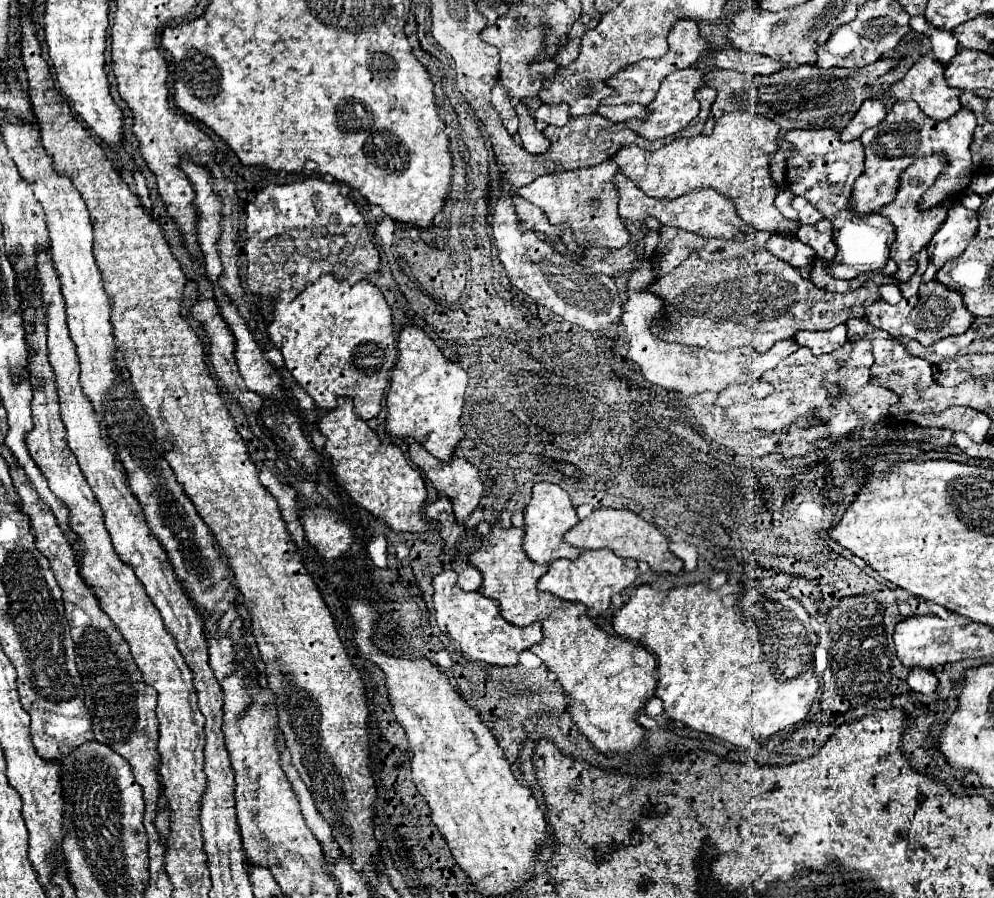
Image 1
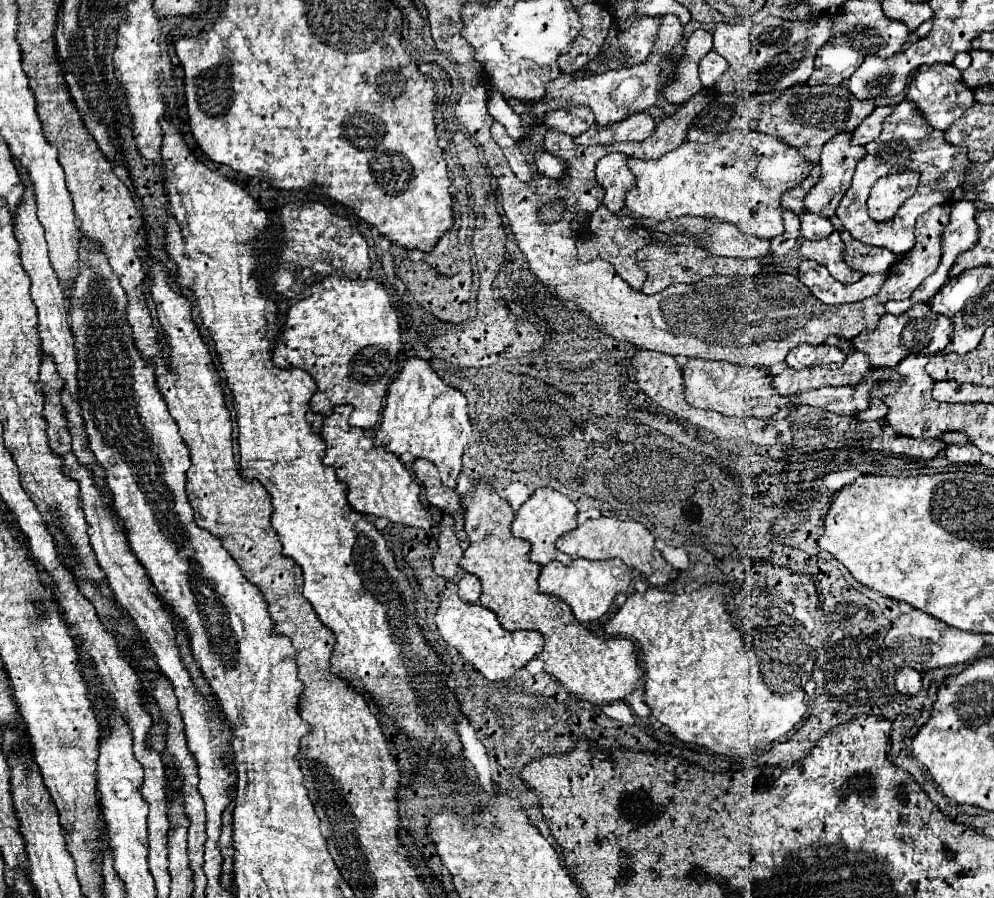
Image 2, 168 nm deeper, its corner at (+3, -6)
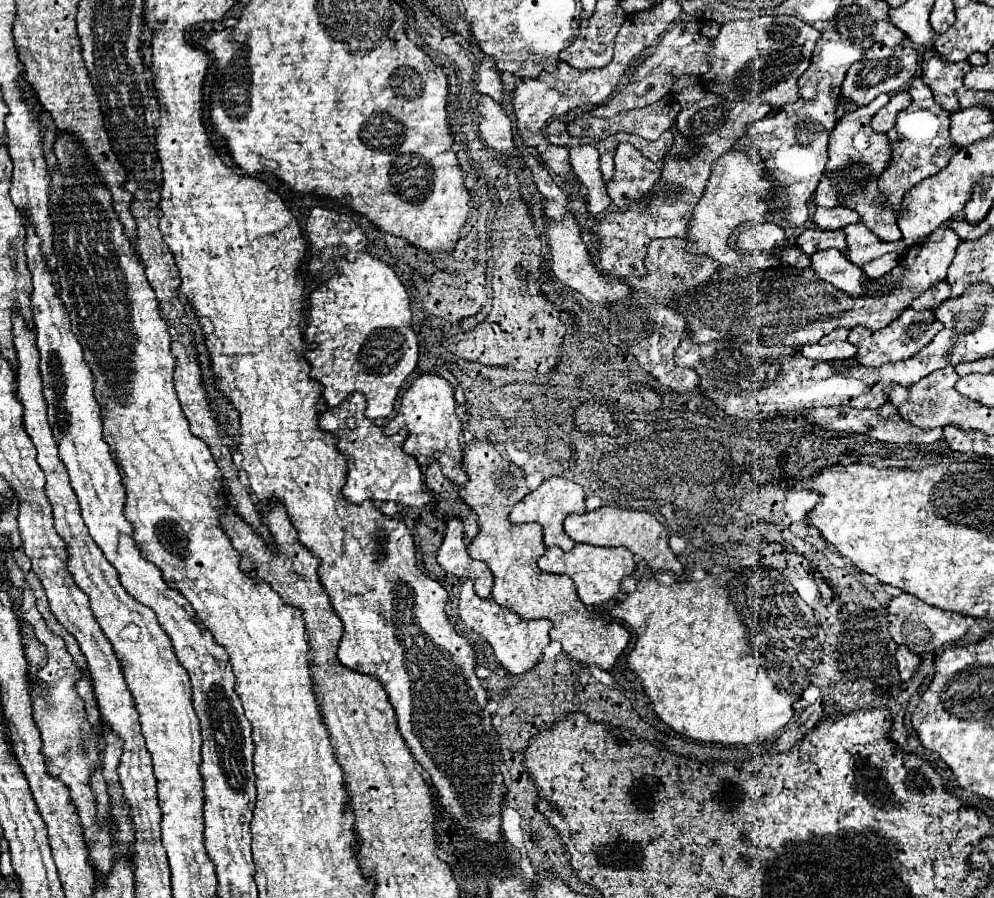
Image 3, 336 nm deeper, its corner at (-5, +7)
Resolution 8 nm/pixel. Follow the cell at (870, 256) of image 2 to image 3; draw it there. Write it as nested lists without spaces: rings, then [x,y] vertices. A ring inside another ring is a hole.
[[[879,94],[869,106],[853,110],[851,114],[845,114],[837,126],[831,132],[829,138],[829,162],[825,168],[825,174],[815,190],[815,204],[823,208],[833,206],[847,206],[855,210],[861,216],[861,222],[877,234],[881,240],[887,240],[895,246],[901,246],[903,236],[897,226],[897,220],[893,218],[893,212],[881,206],[881,192],[877,190],[877,176],[885,168],[885,162],[889,162],[889,142],[885,134],[877,134],[869,128],[871,116],[889,102],[889,94]]]

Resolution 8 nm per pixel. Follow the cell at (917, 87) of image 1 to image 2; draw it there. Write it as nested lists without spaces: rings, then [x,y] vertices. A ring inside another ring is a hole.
[[[935,63],[935,65],[921,65],[915,77],[911,79],[911,87],[907,91],[907,99],[915,101],[923,111],[923,117],[937,129],[945,131],[955,119],[959,119],[967,107],[975,103],[973,91],[961,81],[961,71],[953,65]]]

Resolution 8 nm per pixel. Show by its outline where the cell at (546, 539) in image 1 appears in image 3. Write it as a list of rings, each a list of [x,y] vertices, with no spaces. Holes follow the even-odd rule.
[[[551,476],[551,478],[543,480],[543,484],[537,490],[529,492],[523,500],[519,500],[513,506],[513,510],[509,514],[509,520],[515,522],[515,524],[537,522],[537,524],[543,526],[543,538],[559,538],[559,530],[563,530],[563,520],[569,514],[581,514],[581,512],[585,512],[585,492],[583,492],[583,488],[579,484],[575,484],[575,482],[571,482],[571,480]],[[545,516],[551,516],[549,524],[543,524],[543,522],[547,522]]]

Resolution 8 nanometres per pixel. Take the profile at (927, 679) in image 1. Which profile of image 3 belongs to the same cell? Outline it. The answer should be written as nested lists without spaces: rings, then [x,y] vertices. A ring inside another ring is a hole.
[[[899,646],[897,648],[895,658],[897,658],[897,668],[899,668],[899,674],[901,674],[901,680],[913,678],[913,674],[919,670],[921,658],[917,654],[909,652],[905,646]]]

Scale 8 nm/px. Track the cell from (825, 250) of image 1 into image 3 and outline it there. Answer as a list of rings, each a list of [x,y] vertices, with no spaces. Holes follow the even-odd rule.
[[[863,222],[847,224],[845,228],[841,228],[841,232],[845,234],[845,242],[847,242],[847,258],[849,258],[849,262],[853,262],[859,268],[863,268],[867,262],[871,262],[887,252],[903,254],[907,250],[905,246],[897,248],[889,242],[881,242]]]

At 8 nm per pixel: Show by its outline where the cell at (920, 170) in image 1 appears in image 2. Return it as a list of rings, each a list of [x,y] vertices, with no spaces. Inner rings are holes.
[[[915,171],[891,173],[881,177],[871,189],[871,199],[867,201],[869,213],[877,221],[889,221],[919,187],[919,175]]]

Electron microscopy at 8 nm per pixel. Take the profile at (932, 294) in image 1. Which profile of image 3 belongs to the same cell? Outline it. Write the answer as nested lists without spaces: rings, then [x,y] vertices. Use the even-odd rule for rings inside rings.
[[[907,308],[901,312],[901,316],[891,322],[889,326],[885,326],[883,330],[869,330],[869,328],[863,328],[863,326],[857,326],[849,332],[849,342],[857,346],[857,354],[855,354],[855,360],[859,364],[865,364],[865,366],[881,366],[881,364],[887,364],[887,362],[897,362],[897,360],[905,360],[905,358],[911,358],[913,354],[917,354],[923,346],[927,346],[937,332],[943,330],[943,324],[935,318],[933,310],[913,310],[913,308]]]

